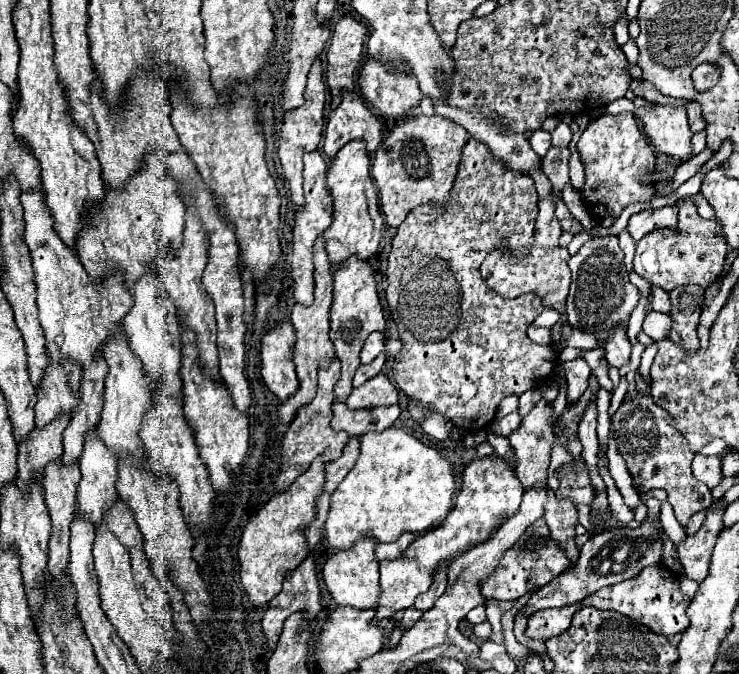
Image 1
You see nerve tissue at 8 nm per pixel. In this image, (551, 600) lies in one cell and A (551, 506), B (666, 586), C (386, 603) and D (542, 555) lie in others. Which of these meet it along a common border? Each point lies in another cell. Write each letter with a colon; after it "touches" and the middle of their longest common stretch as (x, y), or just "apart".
A: touches (578, 557)
B: touches (619, 581)
C: apart
D: touches (551, 579)

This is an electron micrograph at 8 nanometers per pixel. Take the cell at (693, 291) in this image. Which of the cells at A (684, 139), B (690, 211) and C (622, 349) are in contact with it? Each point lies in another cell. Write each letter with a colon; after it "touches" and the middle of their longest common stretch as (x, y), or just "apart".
A: apart
B: touches (689, 283)
C: apart

